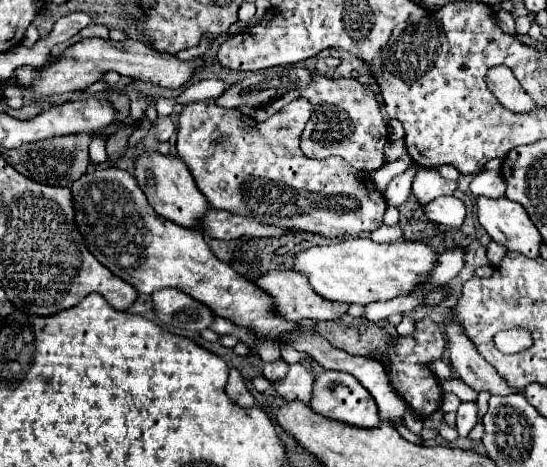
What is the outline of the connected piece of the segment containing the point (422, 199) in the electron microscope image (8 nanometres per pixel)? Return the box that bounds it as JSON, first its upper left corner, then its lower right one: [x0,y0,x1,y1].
[413,169,457,207]

